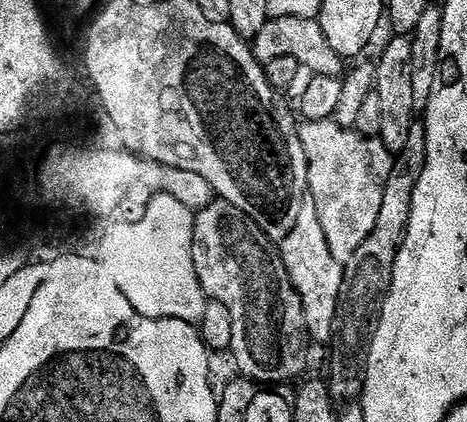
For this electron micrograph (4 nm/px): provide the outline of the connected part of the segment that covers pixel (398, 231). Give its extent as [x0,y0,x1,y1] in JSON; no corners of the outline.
[328,123,426,403]

